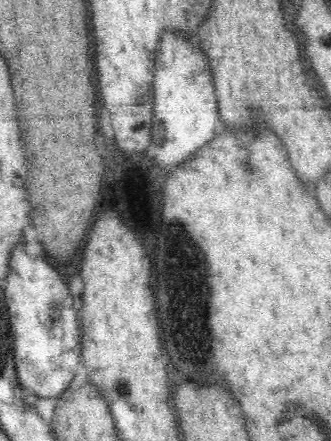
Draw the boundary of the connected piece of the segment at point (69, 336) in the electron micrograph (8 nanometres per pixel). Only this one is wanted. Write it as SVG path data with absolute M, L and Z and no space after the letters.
M20 242L10 251L9 271L5 276L7 313L10 318L10 328L14 333L14 362L18 383L22 389L43 398L58 398L66 391L74 378L76 368L80 364L82 344L78 342L78 324L76 310L65 277L44 258L32 258L26 252L26 244Z

